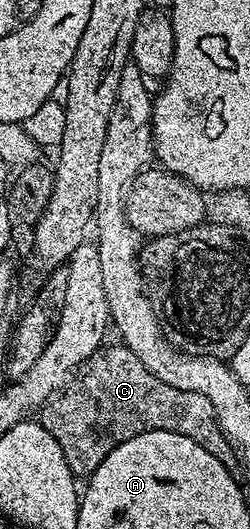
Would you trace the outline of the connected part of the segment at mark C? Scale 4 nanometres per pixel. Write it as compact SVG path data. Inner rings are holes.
M107 350L97 354L97 362L89 366L89 374L72 379L60 394L53 395L39 411L41 425L55 436L55 444L63 448L63 460L71 468L74 479L85 480L103 464L103 460L119 443L143 432L166 430L187 436L213 454L224 455L225 435L217 427L213 405L197 390L180 390L156 374L147 372L138 358L126 350Z

